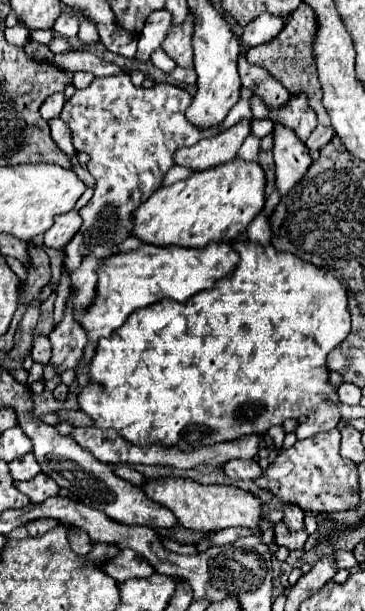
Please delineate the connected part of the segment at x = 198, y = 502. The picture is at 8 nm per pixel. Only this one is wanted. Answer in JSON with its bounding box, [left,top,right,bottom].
[141,478,261,532]

